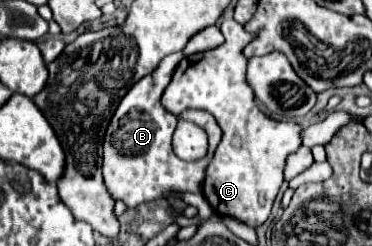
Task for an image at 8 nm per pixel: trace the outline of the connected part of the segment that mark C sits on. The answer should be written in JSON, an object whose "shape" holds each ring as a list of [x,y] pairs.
{"shape":[[[234,19],[224,21],[220,27],[226,41],[212,51],[184,57],[162,95],[162,105],[172,113],[202,109],[216,119],[224,135],[206,169],[204,197],[214,211],[258,227],[270,215],[274,197],[284,181],[282,169],[286,157],[300,147],[302,127],[296,123],[278,123],[256,107],[252,91],[246,87],[246,57],[242,55],[242,47],[252,41],[250,33]]]}

